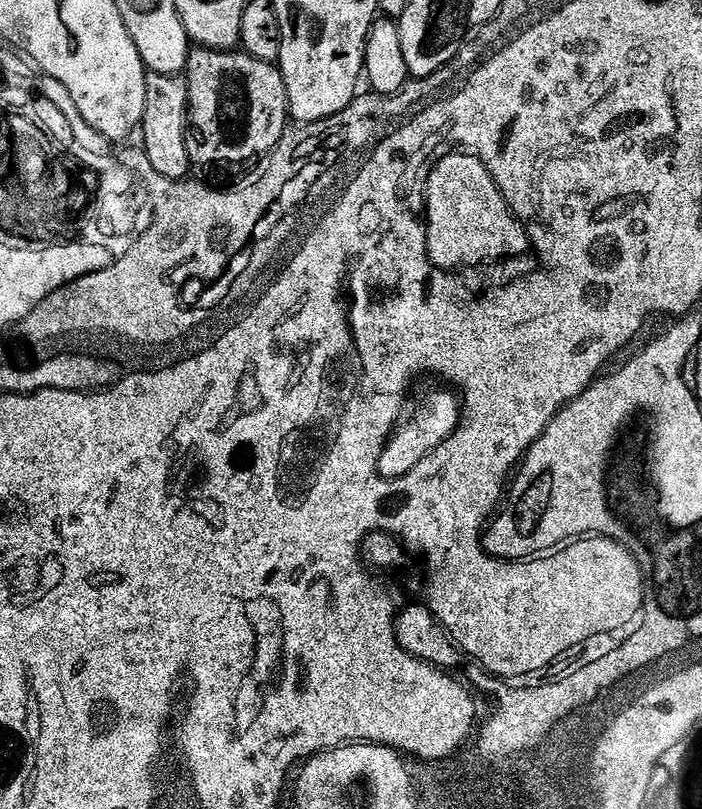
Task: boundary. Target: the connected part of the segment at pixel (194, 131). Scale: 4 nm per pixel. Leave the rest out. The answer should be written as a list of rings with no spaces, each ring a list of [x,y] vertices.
[[[198,48],[188,53],[184,78],[188,82],[185,142],[195,177],[217,172],[240,178],[250,164],[264,160],[280,143],[290,117],[286,86],[275,63],[240,50]]]

